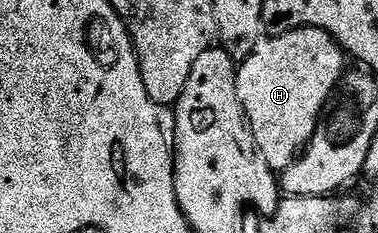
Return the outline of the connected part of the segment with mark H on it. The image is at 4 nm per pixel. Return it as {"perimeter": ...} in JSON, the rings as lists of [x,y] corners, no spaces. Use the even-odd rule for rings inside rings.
{"perimeter":[[[297,29],[258,42],[246,61],[238,65],[236,87],[250,123],[254,145],[270,168],[288,168],[316,131],[322,107],[347,72],[347,54],[323,29]]]}

